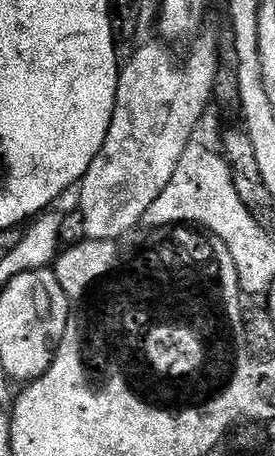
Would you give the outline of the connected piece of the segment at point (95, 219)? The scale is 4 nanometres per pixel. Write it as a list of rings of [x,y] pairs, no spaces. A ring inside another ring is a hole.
[[[214,41],[192,42],[193,50],[180,65],[167,50],[166,46],[147,45],[139,50],[129,62],[124,62],[117,78],[117,94],[115,95],[115,111],[111,115],[111,127],[107,131],[107,139],[95,155],[91,167],[85,172],[85,178],[79,183],[81,189],[81,206],[79,212],[85,221],[85,235],[90,241],[120,242],[138,224],[144,222],[147,207],[159,199],[163,187],[171,183],[171,175],[175,175],[175,167],[179,167],[179,159],[183,151],[194,140],[193,132],[201,121],[209,101],[214,100],[213,84],[219,68],[219,45]]]

